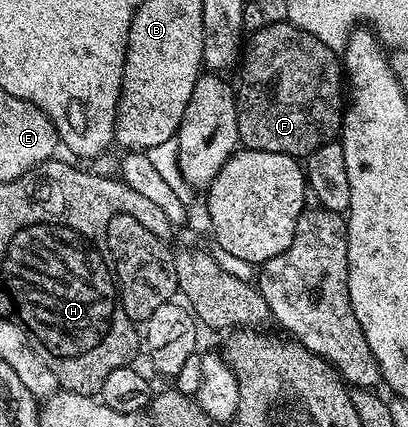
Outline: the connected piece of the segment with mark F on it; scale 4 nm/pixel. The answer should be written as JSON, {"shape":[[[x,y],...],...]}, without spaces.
{"shape":[[[287,21],[283,23],[265,22],[262,29],[253,31],[247,36],[242,48],[242,58],[238,63],[239,71],[240,84],[237,82],[234,87],[236,93],[236,112],[238,113],[238,133],[240,134],[241,144],[247,150],[307,157],[313,155],[322,145],[333,142],[339,136],[346,110],[346,75],[342,70],[341,56],[337,52],[331,51],[322,41],[318,41],[318,37],[306,33],[301,27],[296,27]]]}

